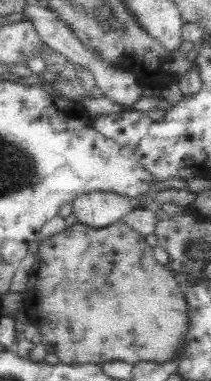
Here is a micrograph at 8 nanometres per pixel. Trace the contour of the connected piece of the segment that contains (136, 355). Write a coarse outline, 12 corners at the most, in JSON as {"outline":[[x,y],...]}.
{"outline":[[123,220],[40,242],[23,309],[63,364],[171,365],[184,291]]}

